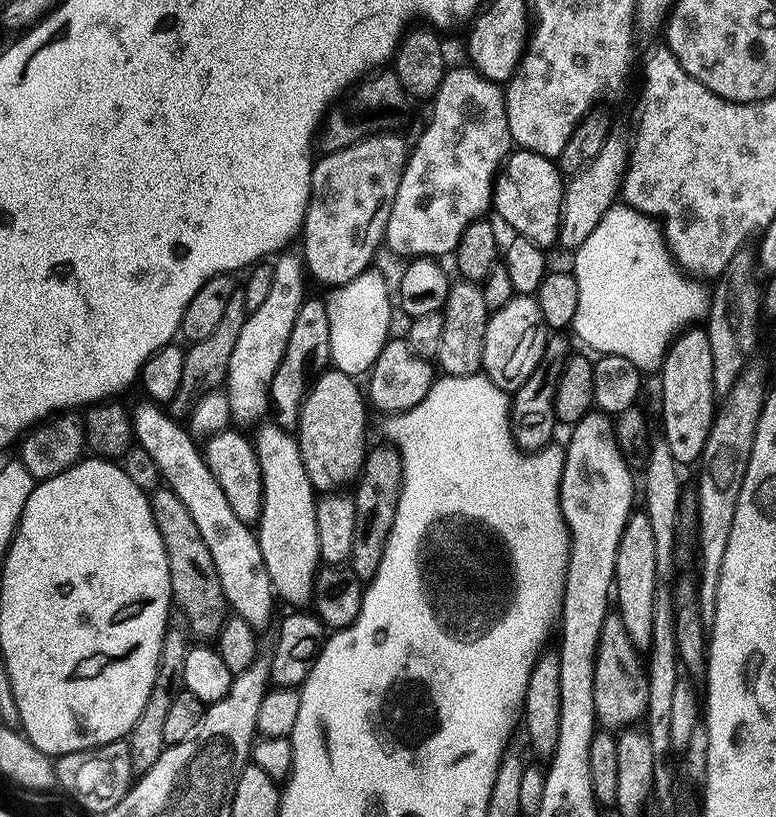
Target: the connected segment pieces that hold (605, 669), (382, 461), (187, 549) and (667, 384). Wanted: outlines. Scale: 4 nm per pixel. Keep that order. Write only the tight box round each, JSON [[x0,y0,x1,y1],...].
[[594,614,648,734],[350,446,402,582],[150,486,224,625],[660,326,716,466]]

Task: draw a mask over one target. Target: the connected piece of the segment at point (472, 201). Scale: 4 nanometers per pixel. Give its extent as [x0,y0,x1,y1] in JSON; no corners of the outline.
[384,66,514,258]

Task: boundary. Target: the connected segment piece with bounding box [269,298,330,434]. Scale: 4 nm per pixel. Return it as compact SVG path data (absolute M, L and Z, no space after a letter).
M320 298L319 300L305 299L299 308L298 317L295 319L290 338L287 340L287 350L283 354L283 360L271 380L271 390L269 392L269 401L274 408L277 408L277 417L275 416L274 422L285 432L295 433L299 424L300 406L308 388L308 378L305 378L305 368L308 360L312 356L318 360L322 358L324 360L329 355L329 320L326 303Z

